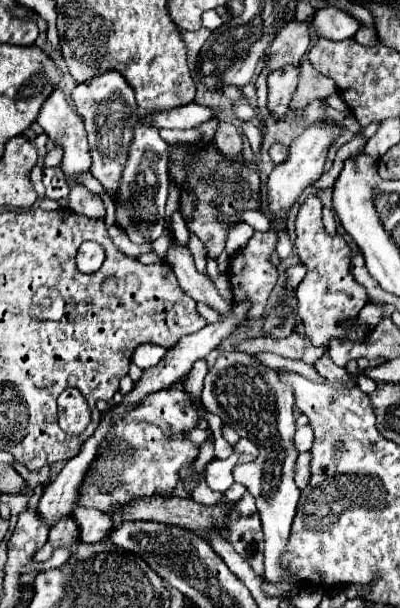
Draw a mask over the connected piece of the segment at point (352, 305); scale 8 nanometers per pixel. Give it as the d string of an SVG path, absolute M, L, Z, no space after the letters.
M308 195L308 199L300 205L296 217L296 249L298 257L304 265L308 265L308 273L298 285L298 313L306 327L306 335L312 345L328 345L330 339L364 339L370 329L352 327L340 329L338 323L344 319L352 319L366 305L366 289L354 281L348 273L350 269L350 247L344 239L332 239L322 225L322 203L318 195Z

